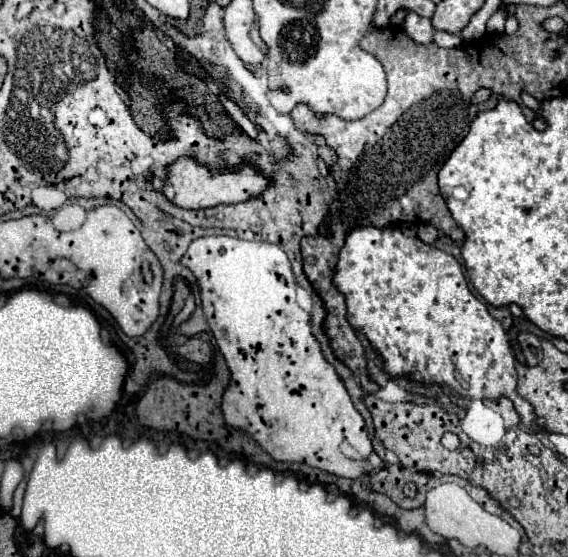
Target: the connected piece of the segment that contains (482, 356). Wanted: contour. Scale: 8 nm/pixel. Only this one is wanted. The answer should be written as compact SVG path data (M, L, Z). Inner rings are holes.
M360 227L346 237L346 243L340 249L332 283L346 297L348 323L382 355L382 369L390 379L408 377L424 385L442 385L464 399L508 397L520 414L521 422L542 433L532 405L516 393L516 359L510 349L508 333L502 323L488 313L486 305L470 293L464 271L452 255L392 227Z

